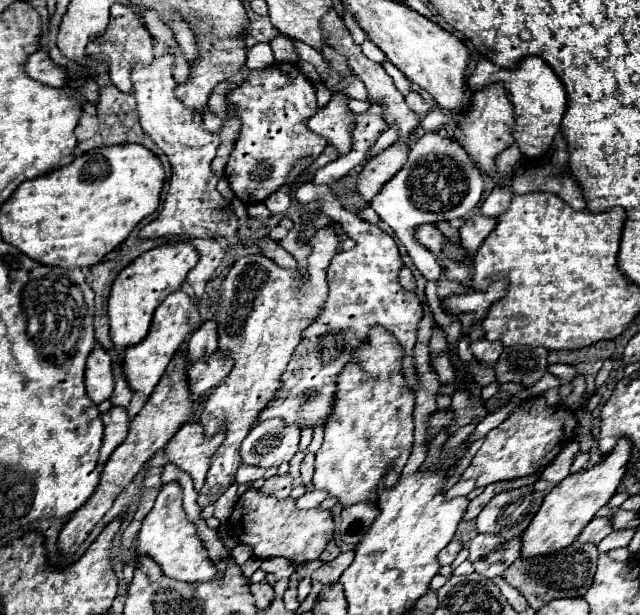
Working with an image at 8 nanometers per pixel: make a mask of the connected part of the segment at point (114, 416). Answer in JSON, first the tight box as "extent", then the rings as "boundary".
{"extent":[98,408,130,466],"boundary":[[[110,408],[106,414],[100,416],[102,422],[104,422],[104,440],[102,440],[102,446],[100,446],[100,458],[98,458],[98,464],[104,466],[104,462],[108,460],[108,456],[116,450],[116,446],[120,446],[128,434],[128,424],[130,424],[130,418],[126,414],[124,408]]]}

